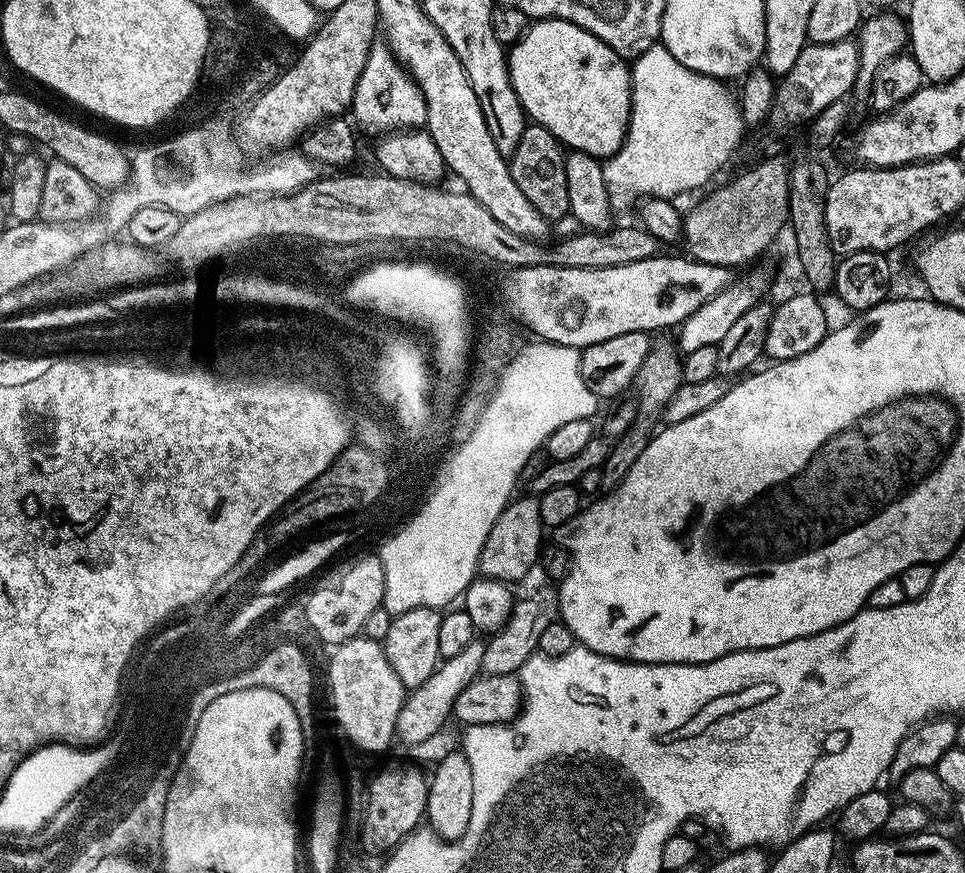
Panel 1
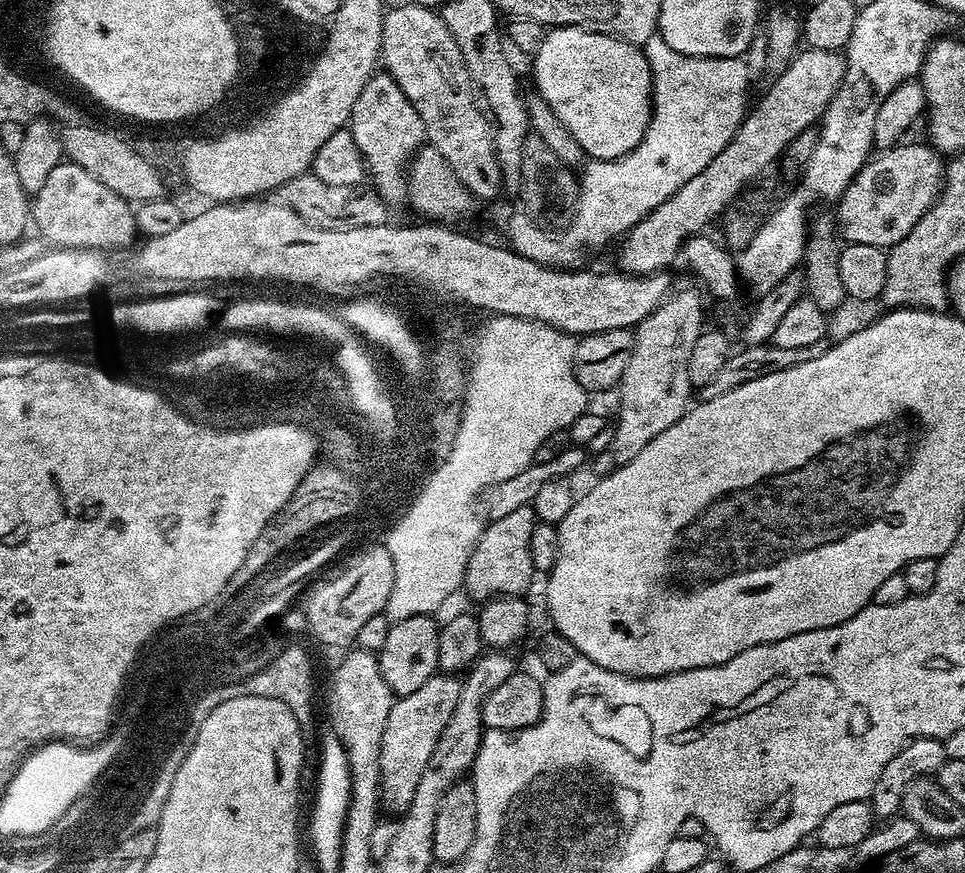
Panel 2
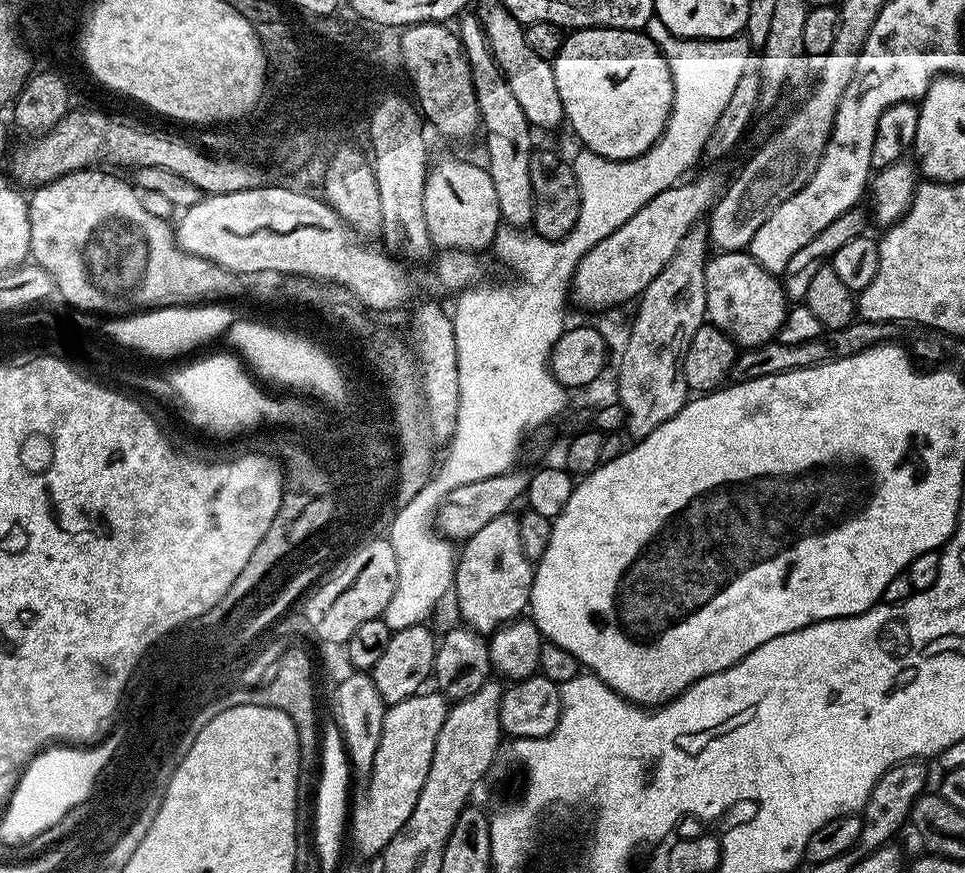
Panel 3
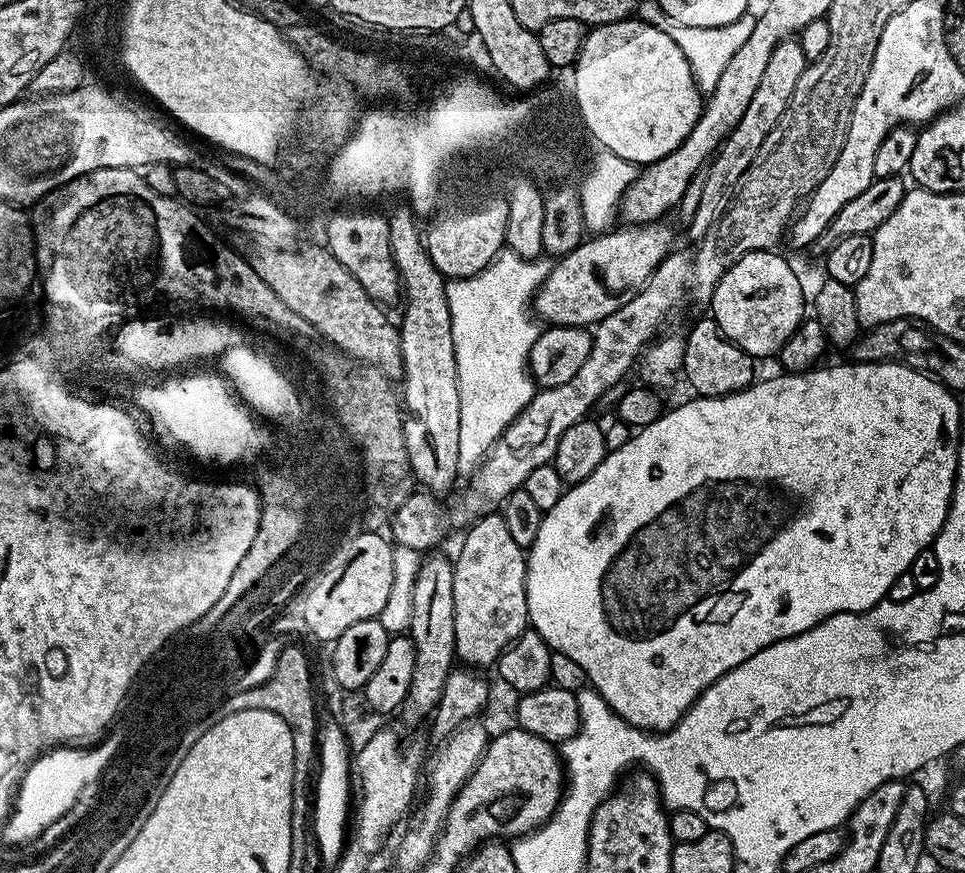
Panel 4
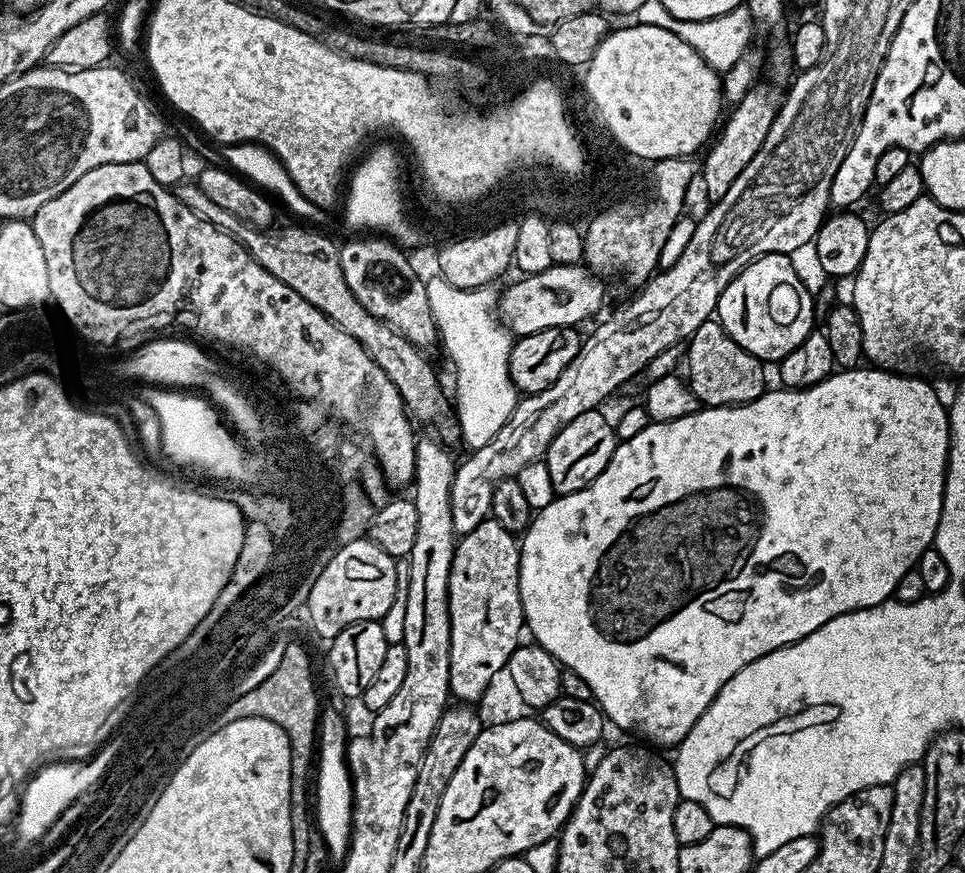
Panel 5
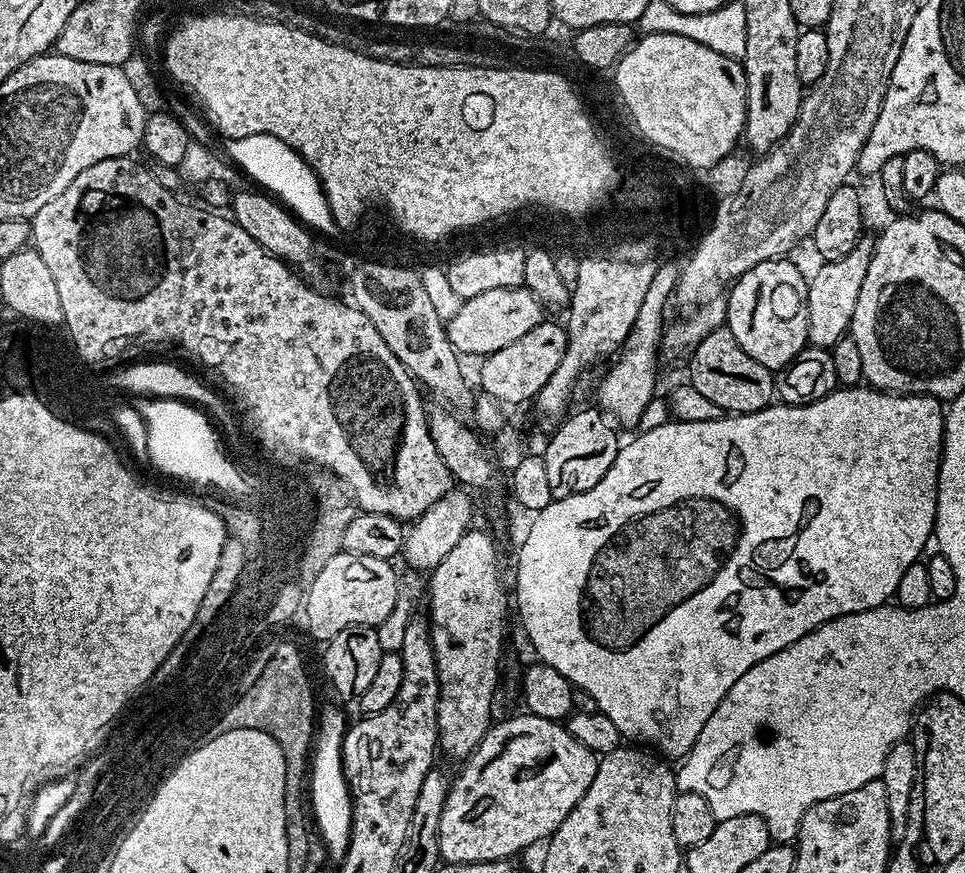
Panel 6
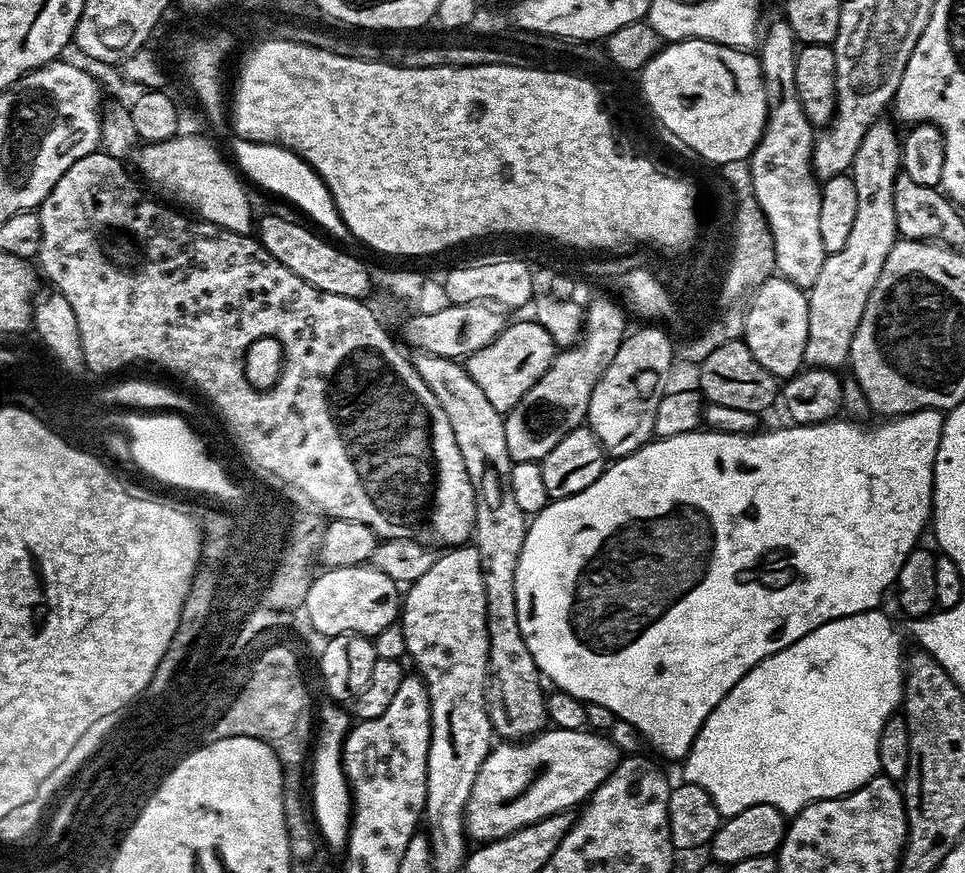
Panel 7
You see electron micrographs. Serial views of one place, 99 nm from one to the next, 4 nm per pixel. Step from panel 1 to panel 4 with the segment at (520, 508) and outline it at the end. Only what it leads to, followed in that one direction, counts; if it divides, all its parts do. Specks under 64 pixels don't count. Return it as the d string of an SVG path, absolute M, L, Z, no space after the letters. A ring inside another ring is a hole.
M503 515L484 516L475 521L463 533L464 545L460 553L454 556L452 573L454 574L454 638L456 639L456 660L461 665L476 670L488 670L497 663L500 655L518 639L529 627L528 603L526 602L526 578L528 561L525 549L514 542L510 530L506 527Z

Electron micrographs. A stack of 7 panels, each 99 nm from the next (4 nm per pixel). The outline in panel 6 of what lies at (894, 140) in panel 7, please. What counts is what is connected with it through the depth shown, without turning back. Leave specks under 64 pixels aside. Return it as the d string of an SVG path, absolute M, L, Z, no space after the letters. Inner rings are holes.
M862 238L846 254L846 258L829 260L822 266L813 280L808 281L808 344L814 348L826 348L831 350L840 339L849 335L854 318L854 306L858 302L858 293L862 291L862 278L866 278L866 270L870 270L873 241Z

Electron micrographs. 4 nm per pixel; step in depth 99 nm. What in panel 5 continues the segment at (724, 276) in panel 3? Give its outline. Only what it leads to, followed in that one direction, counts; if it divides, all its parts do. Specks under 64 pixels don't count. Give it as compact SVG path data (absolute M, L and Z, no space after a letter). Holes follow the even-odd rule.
M771 252L747 264L732 279L730 286L722 290L716 303L715 315L726 334L743 350L756 356L760 361L779 362L786 358L786 354L790 354L790 350L798 350L798 346L802 346L802 342L806 342L806 338L814 331L812 319L815 318L816 312L812 309L812 302L814 302L814 296L798 280L798 275L794 274L790 256L782 252Z

